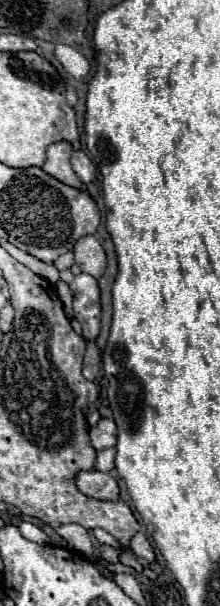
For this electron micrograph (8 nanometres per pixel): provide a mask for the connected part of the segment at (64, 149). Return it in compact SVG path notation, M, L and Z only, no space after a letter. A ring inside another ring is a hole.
M56 142L52 146L48 146L48 160L42 166L42 170L50 176L54 176L56 180L60 180L66 186L72 188L82 188L82 180L74 174L72 166L70 166L70 154L72 154L72 146L70 142Z

